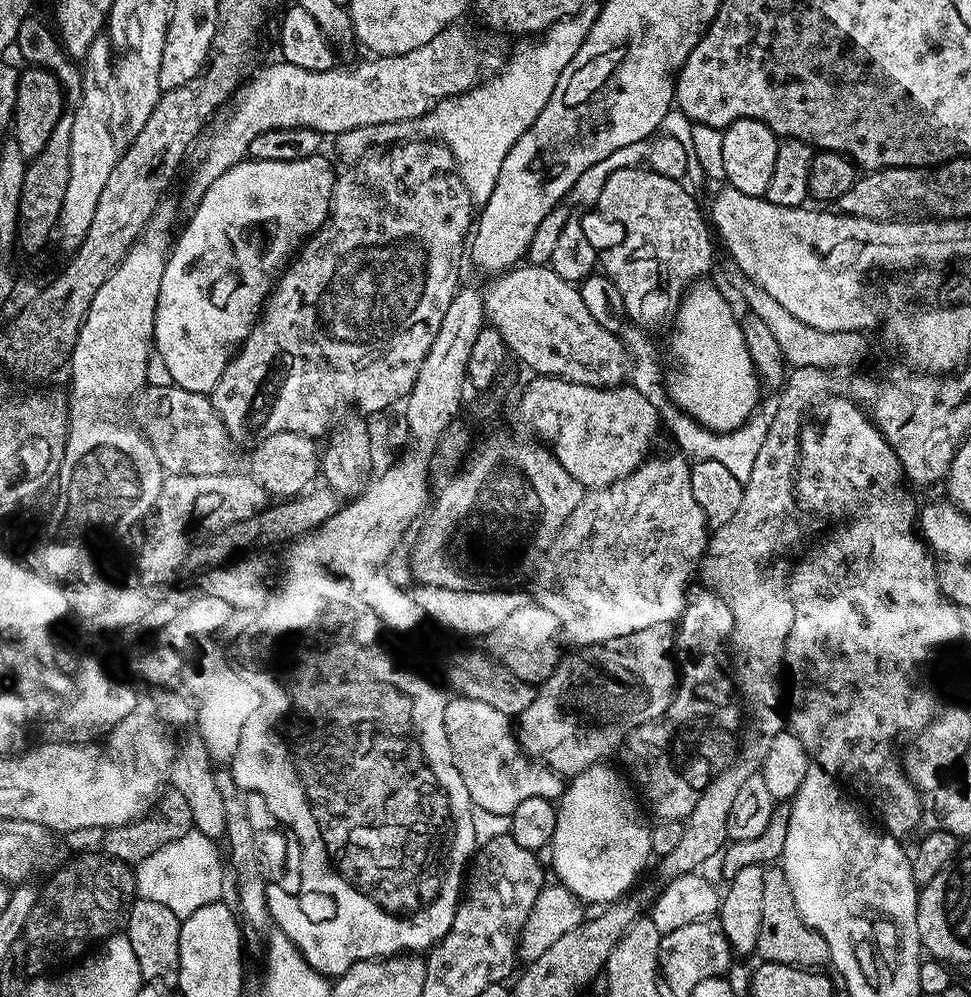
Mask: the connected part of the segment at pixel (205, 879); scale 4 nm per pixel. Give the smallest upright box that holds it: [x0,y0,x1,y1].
[135,836,226,918]

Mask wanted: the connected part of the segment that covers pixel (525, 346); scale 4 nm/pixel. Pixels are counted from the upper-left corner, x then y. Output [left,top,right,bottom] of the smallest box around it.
[482,263,630,387]

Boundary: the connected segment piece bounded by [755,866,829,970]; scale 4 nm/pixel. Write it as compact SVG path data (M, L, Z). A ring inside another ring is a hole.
M765 867L762 883L762 927L758 929L755 955L760 956L761 961L782 962L786 966L798 966L809 970L827 965L829 959L826 938L809 928L802 914L798 914L794 890L790 890L790 881L786 879L783 867Z

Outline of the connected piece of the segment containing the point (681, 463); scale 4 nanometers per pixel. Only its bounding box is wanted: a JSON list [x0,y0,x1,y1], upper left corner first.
[560,455,710,646]

